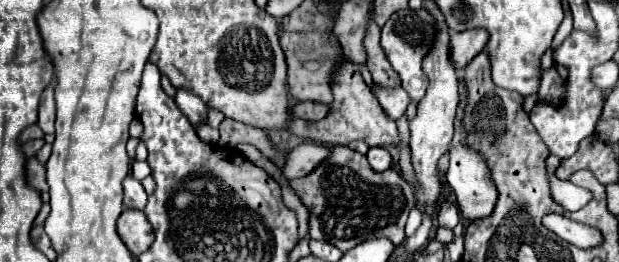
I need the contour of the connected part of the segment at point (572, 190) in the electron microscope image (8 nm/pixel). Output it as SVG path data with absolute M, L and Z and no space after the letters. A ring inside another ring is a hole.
M547 164L547 170L549 170L549 176L551 176L551 190L553 190L553 200L557 202L557 204L561 204L565 210L579 210L579 208L583 208L591 198L593 198L593 194L589 192L589 190L585 190L585 188L579 188L579 186L575 186L575 184L565 184L565 182L561 182L561 180L557 180L555 178L555 170L557 168L549 168L549 164Z

